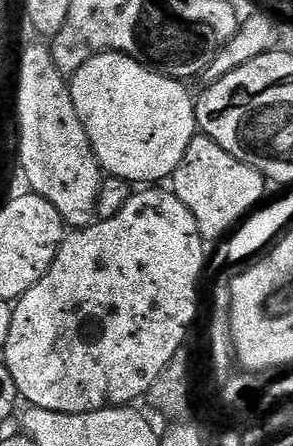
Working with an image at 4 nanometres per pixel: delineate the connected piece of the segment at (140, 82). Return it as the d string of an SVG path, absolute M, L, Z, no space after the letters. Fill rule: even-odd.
M97 54L72 75L68 85L72 104L76 104L76 116L80 116L84 132L88 132L88 140L98 158L99 167L109 177L123 178L131 184L165 183L162 181L173 176L180 160L184 160L184 152L188 152L188 144L192 144L199 133L194 111L195 95L190 95L179 79L149 70L127 54Z

